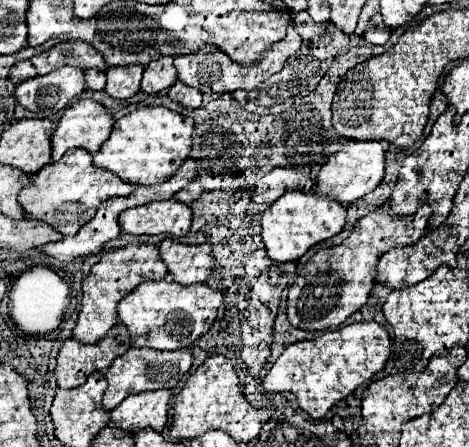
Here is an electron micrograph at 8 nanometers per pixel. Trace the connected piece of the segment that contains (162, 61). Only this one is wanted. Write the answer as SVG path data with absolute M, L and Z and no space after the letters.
M160 57L146 65L142 77L144 93L160 93L170 89L176 83L176 69L172 65L172 57Z

